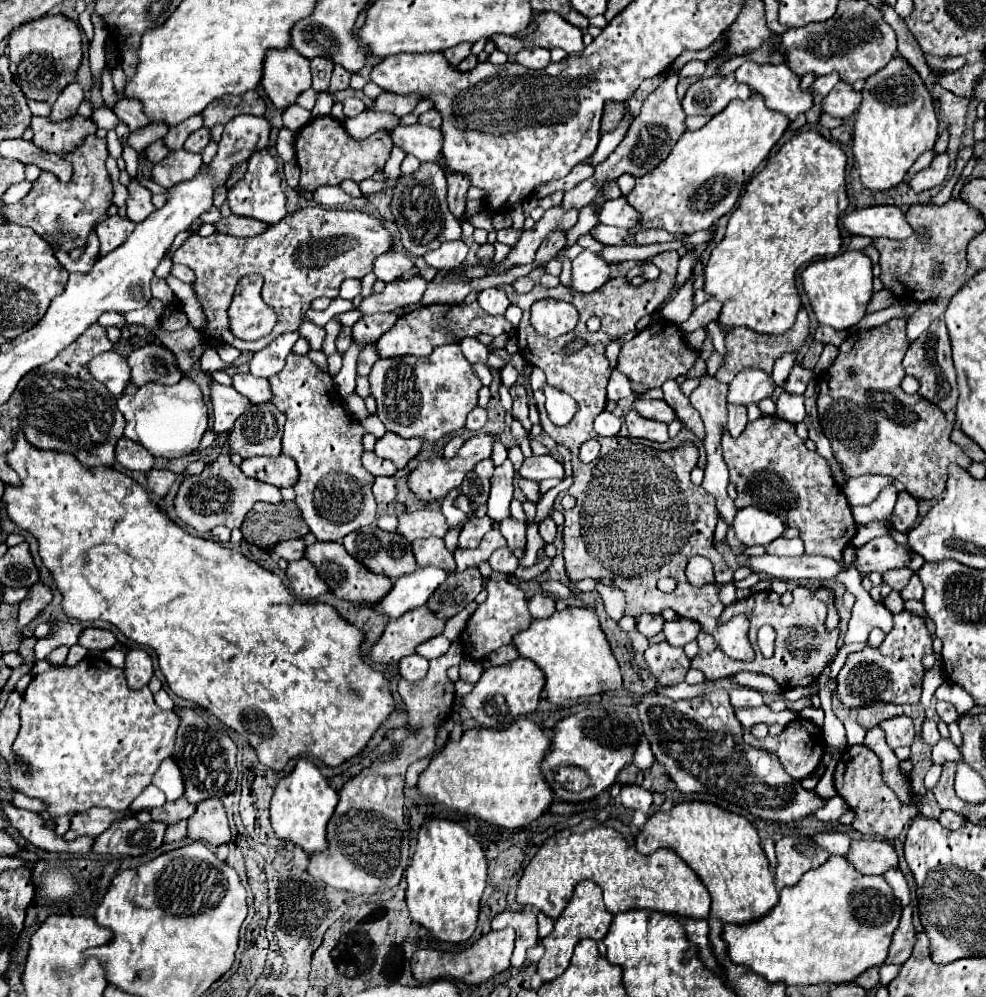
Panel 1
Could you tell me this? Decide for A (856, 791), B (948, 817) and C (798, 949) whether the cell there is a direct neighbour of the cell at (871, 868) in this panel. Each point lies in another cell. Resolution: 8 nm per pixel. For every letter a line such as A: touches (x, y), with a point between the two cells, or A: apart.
A: touches (879, 837)
B: apart
C: touches (859, 870)

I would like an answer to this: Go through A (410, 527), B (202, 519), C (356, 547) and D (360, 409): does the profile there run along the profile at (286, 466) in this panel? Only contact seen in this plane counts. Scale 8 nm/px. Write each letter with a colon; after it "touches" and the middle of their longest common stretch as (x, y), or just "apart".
A: apart
B: touches (257, 479)
C: apart
D: apart

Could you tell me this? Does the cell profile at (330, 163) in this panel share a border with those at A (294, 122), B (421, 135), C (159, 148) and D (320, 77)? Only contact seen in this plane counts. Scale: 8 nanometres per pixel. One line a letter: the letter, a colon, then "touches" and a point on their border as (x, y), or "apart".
A: touches (304, 126)
B: touches (391, 138)
C: apart
D: apart

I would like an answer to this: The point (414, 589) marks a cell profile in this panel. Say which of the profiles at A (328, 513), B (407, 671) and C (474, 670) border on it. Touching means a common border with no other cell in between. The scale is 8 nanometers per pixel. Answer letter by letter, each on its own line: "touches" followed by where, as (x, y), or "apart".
A: apart
B: apart
C: apart

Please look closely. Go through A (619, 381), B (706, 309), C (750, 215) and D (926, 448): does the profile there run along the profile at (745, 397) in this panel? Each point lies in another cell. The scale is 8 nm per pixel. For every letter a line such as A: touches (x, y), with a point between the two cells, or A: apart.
A: apart
B: apart
C: apart
D: apart

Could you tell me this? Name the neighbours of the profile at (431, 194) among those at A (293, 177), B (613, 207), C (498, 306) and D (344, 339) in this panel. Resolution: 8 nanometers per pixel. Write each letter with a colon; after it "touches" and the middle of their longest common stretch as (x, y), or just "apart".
A: apart
B: apart
C: apart
D: apart

